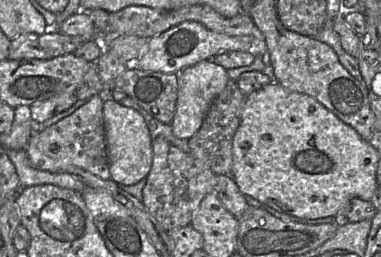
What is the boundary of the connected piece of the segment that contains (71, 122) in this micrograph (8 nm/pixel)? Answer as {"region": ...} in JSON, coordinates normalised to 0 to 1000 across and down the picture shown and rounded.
{"region":[[[244,370],[181,451],[113,510],[87,510],[68,572],[81,642],[94,658],[136,673],[223,661],[270,700],[286,700],[270,409],[273,393],[257,370]]]}

